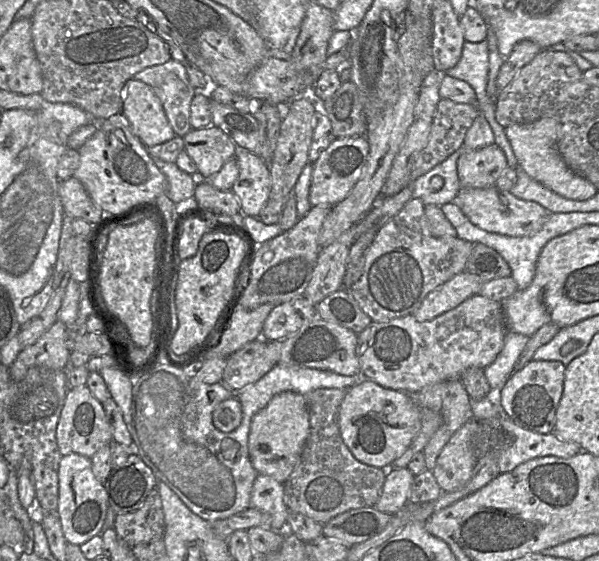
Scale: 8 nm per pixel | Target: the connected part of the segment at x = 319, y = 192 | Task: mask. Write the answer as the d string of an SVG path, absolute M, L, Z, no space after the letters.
M366 136L336 138L314 163L309 202L314 206L333 207L353 189L363 174L370 152Z

